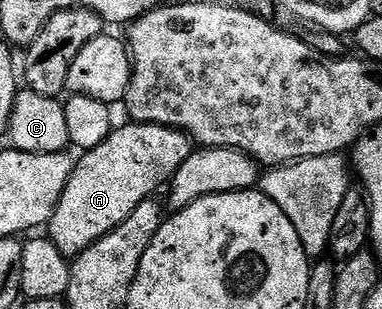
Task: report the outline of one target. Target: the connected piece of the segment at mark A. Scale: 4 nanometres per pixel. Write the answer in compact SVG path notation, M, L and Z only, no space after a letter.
M126 124L112 128L105 143L86 150L76 160L73 175L69 175L69 183L65 183L65 191L45 226L46 236L69 259L79 257L97 239L125 223L142 201L152 200L159 185L166 186L193 151L191 138L180 129Z

